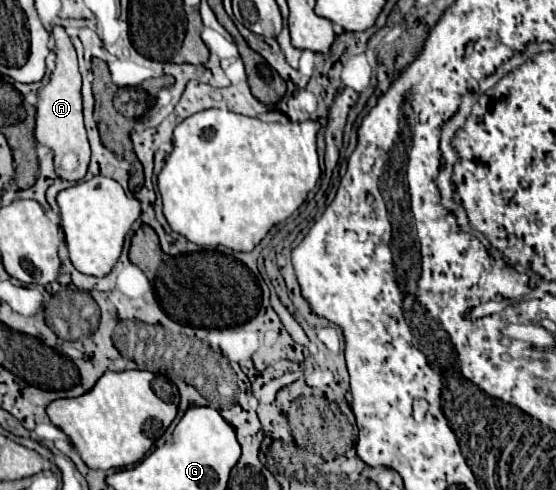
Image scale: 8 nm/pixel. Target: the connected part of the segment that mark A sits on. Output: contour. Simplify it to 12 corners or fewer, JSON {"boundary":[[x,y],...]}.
{"boundary":[[64,27],[56,69],[38,93],[36,141],[56,175],[80,181],[90,163],[82,77]]}

